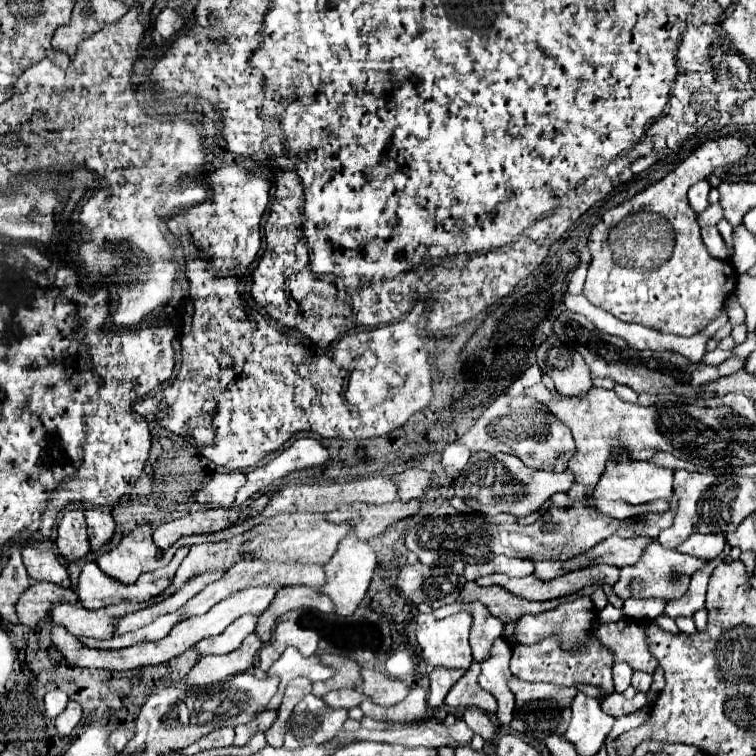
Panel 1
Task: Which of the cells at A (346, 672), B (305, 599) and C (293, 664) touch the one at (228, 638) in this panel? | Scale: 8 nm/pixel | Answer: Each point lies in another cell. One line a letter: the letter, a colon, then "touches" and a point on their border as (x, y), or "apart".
A: apart
B: touches (255, 625)
C: apart

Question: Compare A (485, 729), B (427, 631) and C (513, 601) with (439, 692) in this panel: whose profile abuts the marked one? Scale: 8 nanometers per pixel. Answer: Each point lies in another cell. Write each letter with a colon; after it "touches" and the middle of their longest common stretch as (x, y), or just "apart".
A: apart
B: touches (449, 667)
C: apart

